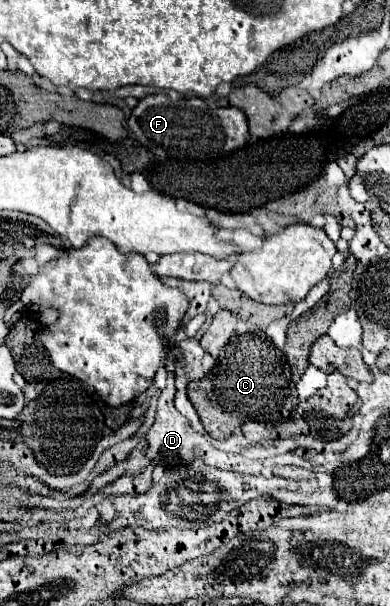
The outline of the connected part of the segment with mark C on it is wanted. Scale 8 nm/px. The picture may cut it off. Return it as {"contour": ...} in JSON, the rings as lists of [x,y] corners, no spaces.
{"contour":[[[258,330],[234,334],[226,348],[222,348],[216,366],[208,372],[208,376],[188,384],[188,398],[198,410],[206,432],[216,440],[226,440],[236,426],[242,426],[250,420],[278,424],[286,420],[298,402],[286,354],[282,354],[282,350],[276,348],[262,330],[260,336]]]}

